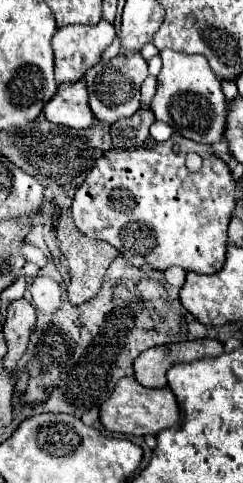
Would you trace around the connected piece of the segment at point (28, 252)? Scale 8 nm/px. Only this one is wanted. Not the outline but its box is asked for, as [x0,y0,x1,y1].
[22,245,46,267]

